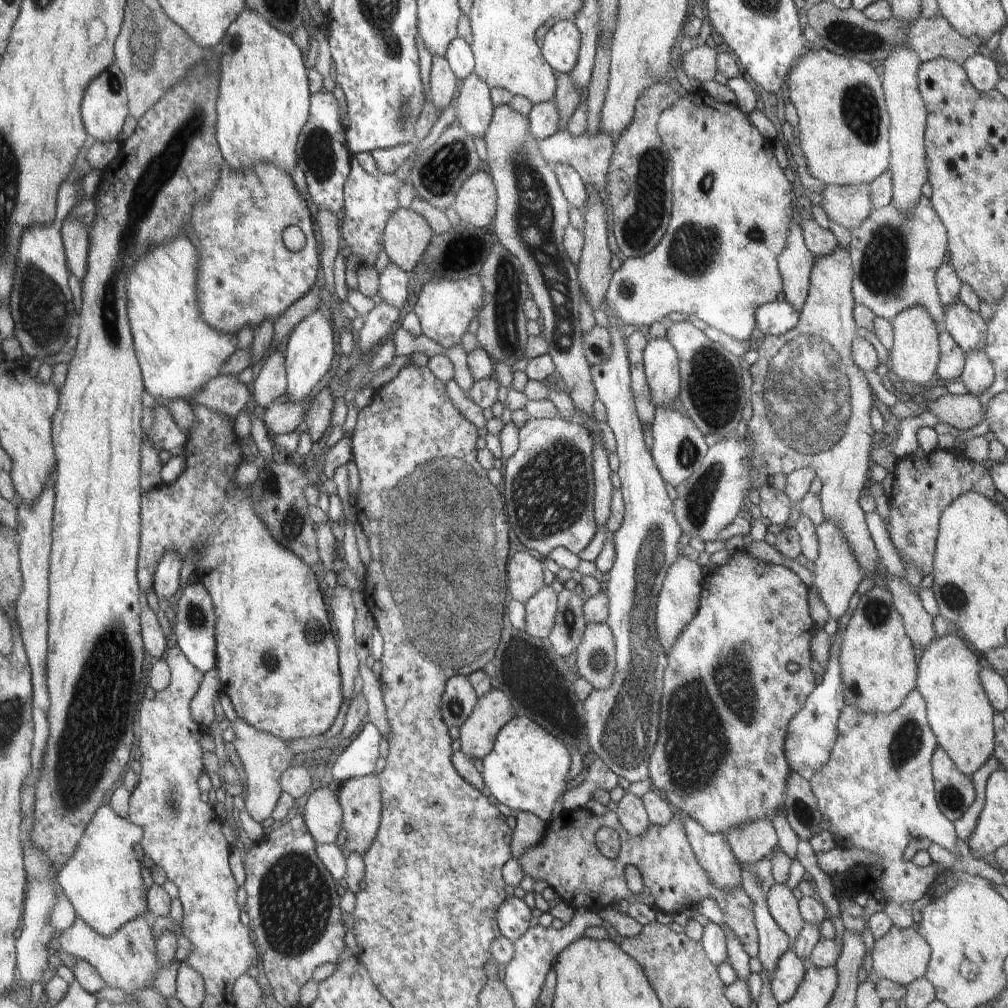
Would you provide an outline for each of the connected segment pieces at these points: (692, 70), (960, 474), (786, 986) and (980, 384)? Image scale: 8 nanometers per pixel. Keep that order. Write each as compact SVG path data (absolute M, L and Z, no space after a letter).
M708 45L693 48L682 54L681 68L686 75L700 82L712 80L717 73L716 56L718 53L718 48L710 48Z
M936 449L922 458L914 454L896 460L894 482L898 492L889 500L888 532L899 556L914 564L924 576L932 574L935 546L942 511L967 492L976 492L994 501L996 487L986 464L958 458L953 450Z
M790 949L780 957L771 982L772 994L779 1005L794 998L798 986L804 980L805 967Z
M985 350L965 354L965 366L959 380L964 384L966 394L979 398L988 392L994 378L994 368L992 368Z

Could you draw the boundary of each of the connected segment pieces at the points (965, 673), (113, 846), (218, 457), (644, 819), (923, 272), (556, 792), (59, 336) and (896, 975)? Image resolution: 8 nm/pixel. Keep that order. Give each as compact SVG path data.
M936 636L917 665L916 690L926 702L927 720L937 743L964 776L972 777L993 755L994 713L980 682L978 657L958 636Z
M106 803L94 812L74 856L56 873L56 882L70 900L75 915L100 936L112 936L124 924L142 918L148 912L148 894L134 846L140 843L144 831L128 818L118 816Z
M192 404L192 410L195 415L195 422L190 431L189 438L185 442L185 466L184 472L180 472L176 478L176 482L172 484L161 483L154 486L152 490L141 494L141 533L139 554L137 560L137 575L139 590L147 594L147 591L152 590L152 581L154 573L160 558L168 552L174 550L180 554L180 560L184 560L190 552L194 552L194 548L204 548L200 550L200 560L196 564L197 581L204 585L208 590L210 598L214 603L215 612L215 632L214 638L216 639L216 672L220 678L221 692L224 692L232 701L232 706L236 711L237 717L242 718L246 724L250 724L252 728L272 734L280 740L291 741L296 738L309 738L311 736L323 735L324 732L330 730L330 727L336 722L336 716L342 706L342 681L340 680L339 669L339 648L334 640L332 633L334 628L331 624L331 619L328 617L328 612L324 606L322 594L318 589L318 582L312 569L301 559L298 558L288 548L282 548L274 538L272 532L268 532L264 520L260 520L260 516L256 514L256 500L250 496L252 492L252 484L246 488L236 488L234 486L234 472L238 465L244 461L243 449L241 442L234 431L233 423L228 420L226 416L222 416L220 412L214 412L212 408L206 408L202 404Z
M630 792L617 803L616 818L626 828L632 838L642 838L648 830L649 818L642 799Z
M922 196L912 212L900 212L900 208L890 202L873 210L860 226L850 232L852 240L848 254L853 272L851 293L854 304L864 305L876 317L889 321L906 308L918 304L924 306L934 324L942 328L945 312L935 276L944 262L948 235L930 199Z
M526 716L509 720L495 737L492 752L482 760L482 776L490 794L510 810L531 812L549 822L557 798L570 788L570 751Z
M95 170L64 181L57 194L57 211L52 224L34 224L24 228L20 238L9 308L15 324L14 336L19 341L23 356L39 360L41 364L53 365L66 356L66 344L76 315L68 286L70 273L61 237L62 222L82 198L90 200L95 196L98 185L99 176Z
M892 925L886 936L882 936L880 940L874 942L872 968L878 977L892 980L900 986L907 987L915 980L925 976L930 959L930 945L918 934L916 926L904 929Z

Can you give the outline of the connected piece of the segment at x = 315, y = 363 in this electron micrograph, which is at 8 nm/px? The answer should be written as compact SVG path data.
M316 308L304 316L291 330L290 339L286 344L285 372L287 376L289 402L302 402L316 384L324 378L326 372L332 368L332 362L336 357L336 344L334 344L333 328L331 322Z

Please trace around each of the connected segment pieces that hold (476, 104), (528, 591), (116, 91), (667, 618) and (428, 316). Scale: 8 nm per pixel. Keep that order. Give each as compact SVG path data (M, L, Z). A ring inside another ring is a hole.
M472 72L462 82L458 103L455 108L455 126L464 129L472 138L484 138L490 126L494 104L490 88L484 80Z
M518 551L508 560L508 590L523 605L544 588L543 563L531 552Z
M112 62L100 76L96 76L86 88L83 101L81 102L81 117L84 128L98 142L118 141L122 132L124 120L129 115L127 106L127 88L124 75L115 62Z
M680 554L678 555L678 560L668 569L668 574L666 574L657 598L655 614L658 642L660 642L666 657L670 654L670 650L674 648L674 644L680 638L680 634L684 632L686 624L690 624L696 618L704 576L702 567L696 561L689 560L686 556Z
M478 275L468 276L466 280L432 280L424 284L413 312L420 320L420 326L426 339L440 344L440 348L450 348L460 344L473 318L478 316L484 304L484 288Z

